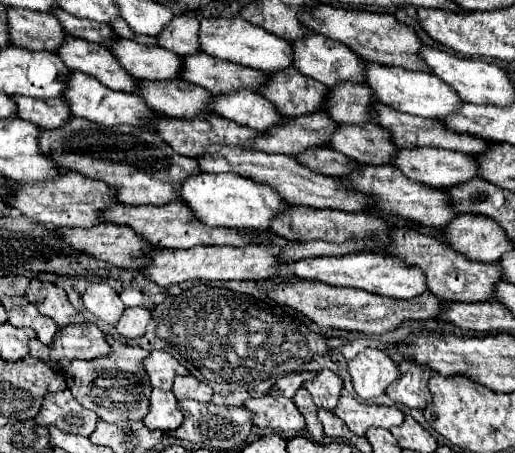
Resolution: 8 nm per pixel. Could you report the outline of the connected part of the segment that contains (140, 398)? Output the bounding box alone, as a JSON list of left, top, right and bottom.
[65,335,151,421]

